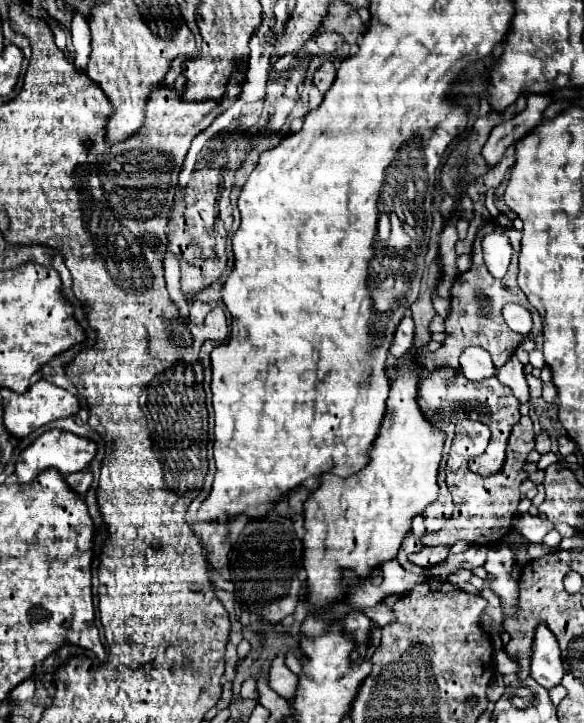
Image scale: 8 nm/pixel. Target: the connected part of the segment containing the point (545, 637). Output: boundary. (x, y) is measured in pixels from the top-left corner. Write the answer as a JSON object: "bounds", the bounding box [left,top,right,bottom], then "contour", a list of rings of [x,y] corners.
{"bounds":[532,624,564,690],"contour":[[[542,624],[536,628],[532,644],[532,678],[546,690],[560,684],[564,676],[564,664],[554,634]]]}

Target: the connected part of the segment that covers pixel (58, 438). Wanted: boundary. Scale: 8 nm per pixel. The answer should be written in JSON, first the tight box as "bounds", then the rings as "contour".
{"bounds":[16,430,96,484],"contour":[[[48,430],[20,454],[16,464],[16,476],[18,476],[18,482],[22,484],[32,482],[32,478],[36,478],[46,468],[56,468],[60,470],[60,474],[68,476],[68,474],[86,470],[88,464],[94,460],[94,456],[96,456],[96,444],[92,440],[76,436],[72,432],[64,432],[64,430]]]}

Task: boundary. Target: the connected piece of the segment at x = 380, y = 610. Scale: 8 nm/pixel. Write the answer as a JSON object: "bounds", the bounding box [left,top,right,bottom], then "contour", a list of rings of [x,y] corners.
{"bounds":[360,602,396,636],"contour":[[[378,602],[378,604],[372,606],[372,608],[360,608],[360,612],[362,612],[366,618],[370,618],[370,622],[372,622],[372,624],[370,624],[370,636],[372,636],[372,630],[374,630],[374,628],[384,628],[384,626],[396,622],[394,610],[388,608],[384,602]]]}

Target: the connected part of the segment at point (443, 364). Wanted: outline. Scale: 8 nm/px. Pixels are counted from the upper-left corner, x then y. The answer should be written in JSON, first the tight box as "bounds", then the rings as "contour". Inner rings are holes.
{"bounds":[424,240,536,380],"contour":[[[480,240],[474,242],[474,252],[472,252],[472,268],[464,274],[460,274],[456,280],[454,280],[454,286],[450,290],[450,314],[446,318],[446,338],[442,342],[442,346],[434,352],[434,354],[428,354],[424,358],[424,370],[438,370],[438,368],[452,368],[452,380],[454,380],[454,374],[458,374],[458,356],[462,354],[464,348],[468,346],[476,346],[480,344],[482,348],[486,348],[494,360],[494,366],[500,368],[504,366],[504,362],[514,354],[514,350],[524,342],[526,336],[522,334],[516,334],[512,332],[504,318],[502,318],[502,306],[508,304],[508,302],[516,302],[516,304],[522,304],[524,308],[532,314],[536,314],[536,310],[532,308],[532,304],[528,302],[528,298],[524,296],[524,292],[520,290],[518,282],[516,282],[516,276],[518,276],[518,256],[512,256],[512,264],[508,268],[508,274],[502,278],[502,280],[496,280],[492,278],[492,274],[486,270],[486,264],[482,260],[482,248],[480,248]],[[478,296],[486,296],[488,298],[488,304],[486,308],[482,308],[482,304],[478,302]]]}

